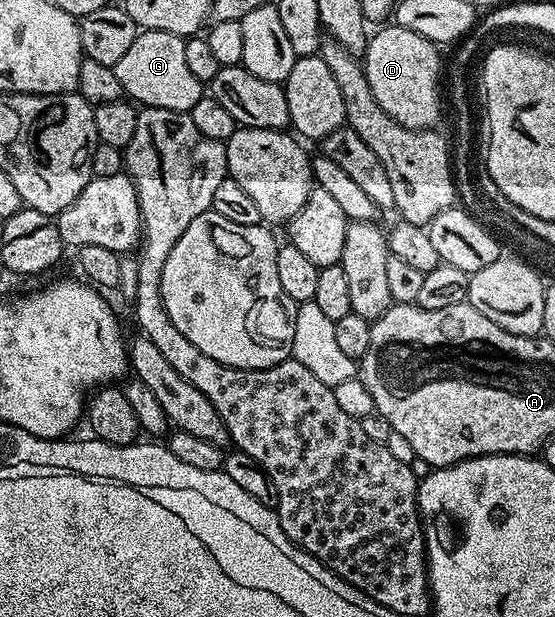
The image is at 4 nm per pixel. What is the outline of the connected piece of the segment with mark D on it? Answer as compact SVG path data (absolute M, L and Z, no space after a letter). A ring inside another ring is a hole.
M394 23L376 29L370 34L361 60L377 103L393 120L410 129L438 126L440 46Z

